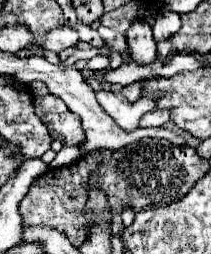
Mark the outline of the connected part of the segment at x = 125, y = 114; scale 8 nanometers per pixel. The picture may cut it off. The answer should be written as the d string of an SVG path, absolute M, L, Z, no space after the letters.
M96 92L96 100L100 102L100 106L106 110L106 114L110 114L114 118L114 122L126 130L132 132L138 128L140 118L156 108L156 102L162 94L144 94L140 96L136 102L128 102L122 94L114 94L114 92Z

